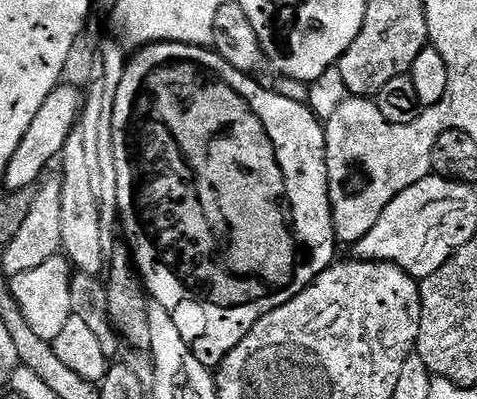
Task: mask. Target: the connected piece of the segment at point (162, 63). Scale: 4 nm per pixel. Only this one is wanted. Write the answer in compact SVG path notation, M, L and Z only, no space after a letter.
M155 42L130 55L123 69L121 84L115 93L111 135L113 136L113 164L117 164L117 176L113 179L115 202L123 217L123 226L131 237L130 249L139 277L150 297L159 302L181 332L185 344L201 364L217 368L249 336L253 324L269 312L289 304L316 276L336 261L337 239L333 228L333 212L327 179L327 132L324 123L310 110L307 102L289 100L274 88L262 86L250 74L242 74L229 64L214 49L205 46L190 46L180 42Z

